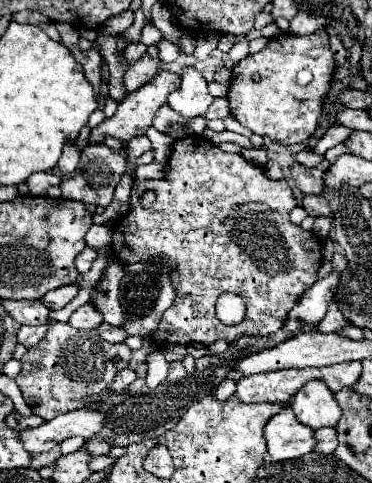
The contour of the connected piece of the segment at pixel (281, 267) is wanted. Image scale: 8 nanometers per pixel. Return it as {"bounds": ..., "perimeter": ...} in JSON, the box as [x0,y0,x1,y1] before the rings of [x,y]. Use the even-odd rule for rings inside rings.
{"bounds":[113,135,323,349],"perimeter":[[[187,135],[173,143],[173,153],[169,159],[167,179],[135,183],[131,191],[131,209],[121,218],[113,231],[113,251],[123,263],[143,261],[149,257],[173,257],[177,261],[177,271],[171,273],[173,287],[177,287],[175,303],[165,311],[157,333],[151,337],[155,347],[165,349],[171,343],[203,343],[211,345],[217,339],[229,343],[243,335],[271,335],[285,325],[289,311],[297,305],[301,293],[317,281],[317,271],[323,261],[321,241],[311,233],[293,225],[289,213],[297,207],[289,185],[285,181],[273,181],[267,177],[265,169],[245,161],[237,153],[225,153],[201,135]],[[153,191],[157,201],[151,207],[141,205],[141,195]],[[221,293],[237,293],[245,299],[247,315],[241,325],[227,327],[213,313],[213,301]]]}

